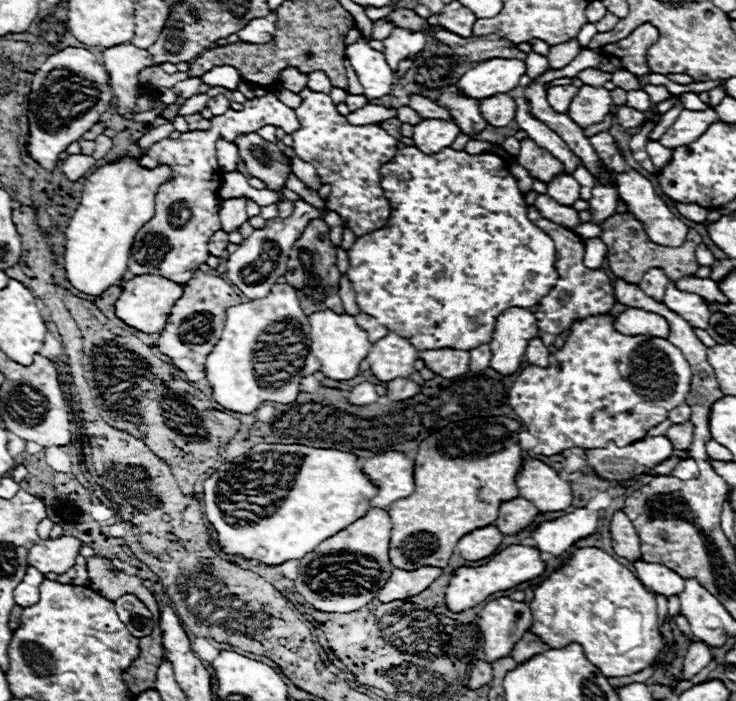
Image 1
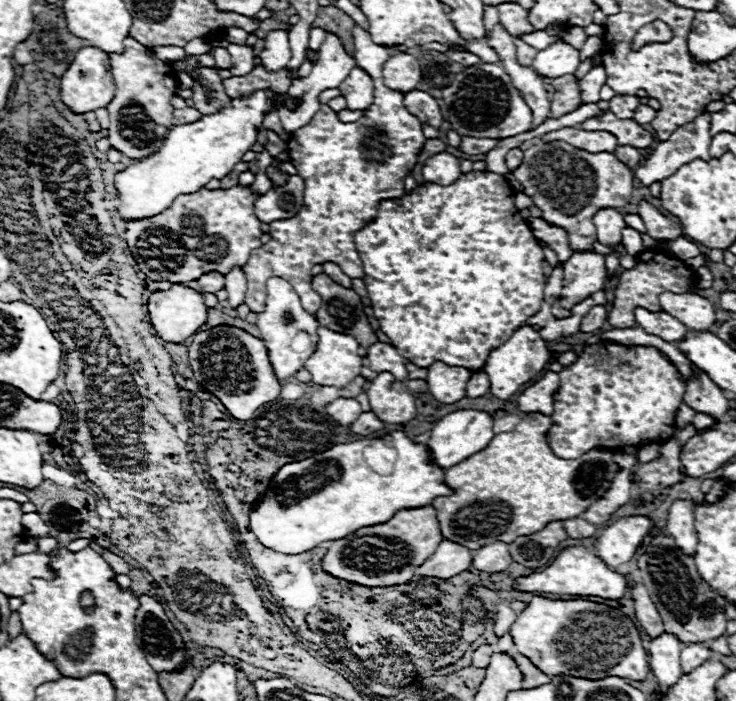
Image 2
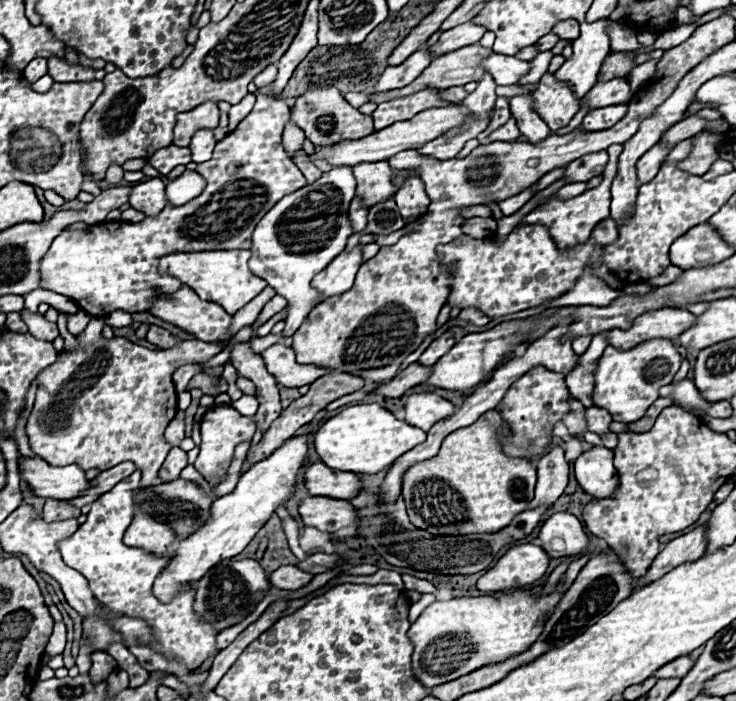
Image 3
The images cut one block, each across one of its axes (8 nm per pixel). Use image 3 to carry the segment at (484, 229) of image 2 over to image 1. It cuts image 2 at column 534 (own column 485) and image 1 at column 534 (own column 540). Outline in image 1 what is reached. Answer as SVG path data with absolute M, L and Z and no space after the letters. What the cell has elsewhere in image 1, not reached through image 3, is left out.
M406 146L406 148L398 148L396 156L392 158L392 162L384 164L380 168L380 184L384 190L384 196L390 202L390 218L386 222L384 228L380 230L372 230L364 236L358 236L356 242L352 244L352 248L348 250L348 280L352 282L352 288L356 292L356 302L360 306L360 310L368 316L376 316L376 320L380 320L380 324L384 324L388 330L400 332L400 336L406 336L410 340L412 346L416 346L420 352L428 350L428 348L464 348L464 350L472 350L480 344L488 344L492 340L492 332L494 332L494 324L500 316L500 312L508 310L508 308L530 308L534 304L540 302L542 296L548 294L548 290L556 284L556 270L554 270L554 260L556 260L556 250L554 250L554 242L540 230L536 228L528 216L526 216L526 202L524 202L524 194L518 190L516 180L510 174L510 166L508 162L502 160L490 160L490 156L496 154L468 154L464 150L452 150L452 148L444 148L432 156L422 154L418 148L414 146Z

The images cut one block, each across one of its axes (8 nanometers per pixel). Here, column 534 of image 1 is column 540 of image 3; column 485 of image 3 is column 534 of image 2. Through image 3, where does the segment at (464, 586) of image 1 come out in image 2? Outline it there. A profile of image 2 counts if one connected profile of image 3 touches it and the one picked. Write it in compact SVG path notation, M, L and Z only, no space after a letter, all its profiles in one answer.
M570 546L562 550L556 560L538 574L518 578L516 588L522 592L550 592L550 594L572 594L572 596L600 596L604 600L620 600L628 590L626 576L610 570L592 550L584 546Z

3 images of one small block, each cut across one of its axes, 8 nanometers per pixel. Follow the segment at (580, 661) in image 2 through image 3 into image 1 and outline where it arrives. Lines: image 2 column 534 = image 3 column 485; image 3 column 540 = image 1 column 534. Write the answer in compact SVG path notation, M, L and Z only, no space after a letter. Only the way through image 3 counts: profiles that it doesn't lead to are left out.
M578 548L570 554L568 560L562 562L560 568L550 572L542 584L536 586L534 598L530 602L534 624L532 630L550 646L550 648L564 648L576 640L584 648L584 656L604 676L630 676L648 666L652 666L658 654L664 650L666 640L658 626L656 614L656 594L648 590L626 566L616 562L610 554L600 548Z

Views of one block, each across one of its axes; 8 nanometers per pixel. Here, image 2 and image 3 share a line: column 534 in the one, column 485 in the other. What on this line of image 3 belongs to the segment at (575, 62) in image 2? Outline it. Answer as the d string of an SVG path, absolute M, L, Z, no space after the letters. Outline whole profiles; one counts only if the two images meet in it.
M492 52L490 56L486 56L482 60L482 68L488 74L492 74L492 78L496 80L496 84L510 86L510 84L516 84L524 74L528 74L530 62L518 60L514 56L504 56L504 54Z

